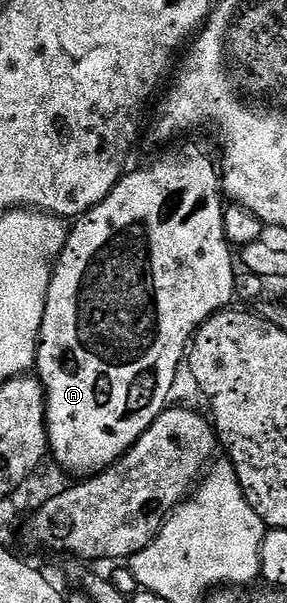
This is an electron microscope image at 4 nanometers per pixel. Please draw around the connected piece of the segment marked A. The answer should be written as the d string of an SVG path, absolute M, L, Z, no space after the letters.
M194 141L183 145L171 144L166 157L162 157L151 169L138 169L127 172L117 187L96 207L73 222L66 234L66 248L54 266L50 278L44 319L38 336L38 360L36 377L42 382L46 392L46 431L49 441L49 456L53 464L74 479L85 479L103 473L109 465L114 465L132 448L152 427L154 420L168 407L166 401L174 389L174 380L178 377L178 368L183 368L184 358L190 348L190 342L198 326L203 325L215 313L221 313L235 300L234 278L236 261L230 258L232 246L224 235L224 194L219 166Z

